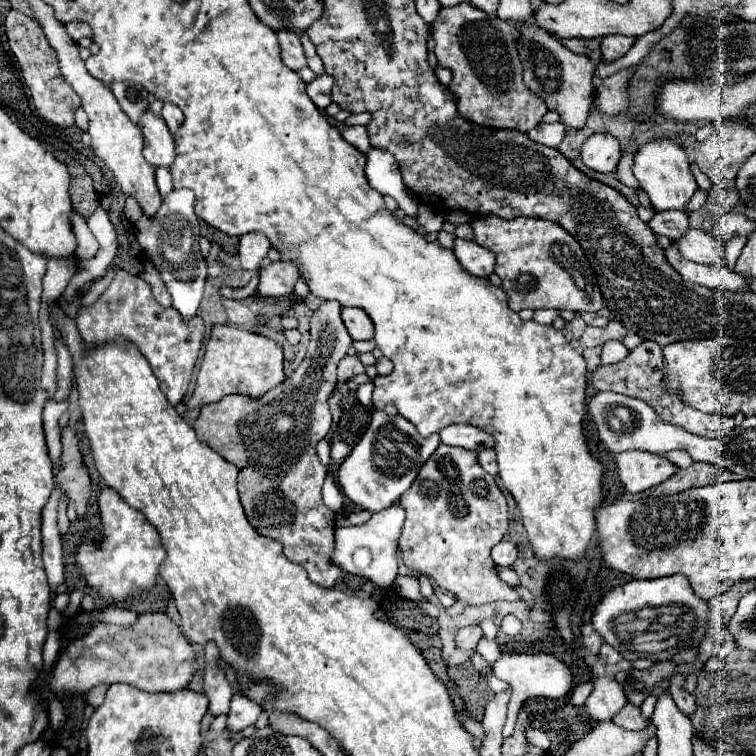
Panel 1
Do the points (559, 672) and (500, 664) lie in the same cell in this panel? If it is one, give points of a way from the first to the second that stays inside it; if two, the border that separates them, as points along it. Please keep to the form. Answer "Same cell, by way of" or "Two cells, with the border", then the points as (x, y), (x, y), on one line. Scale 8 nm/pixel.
Same cell, by way of (552, 679)

